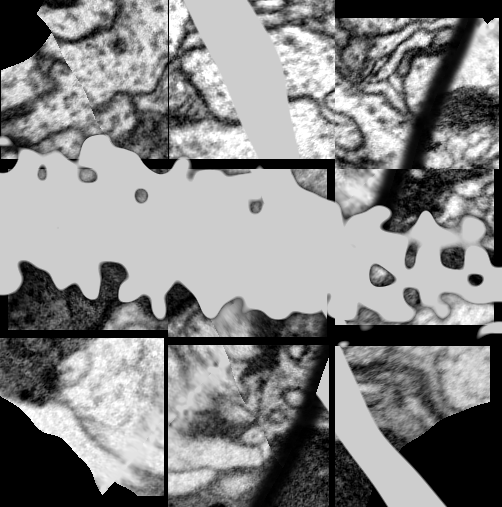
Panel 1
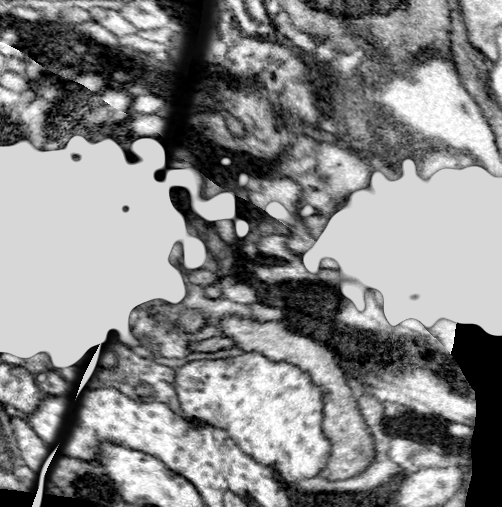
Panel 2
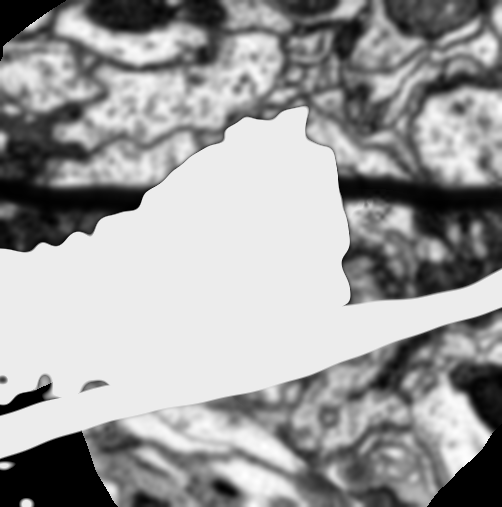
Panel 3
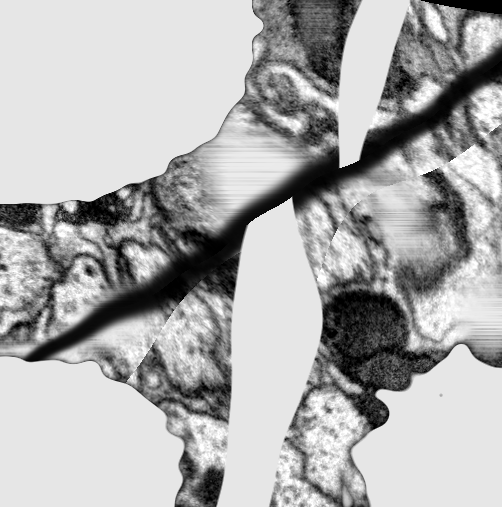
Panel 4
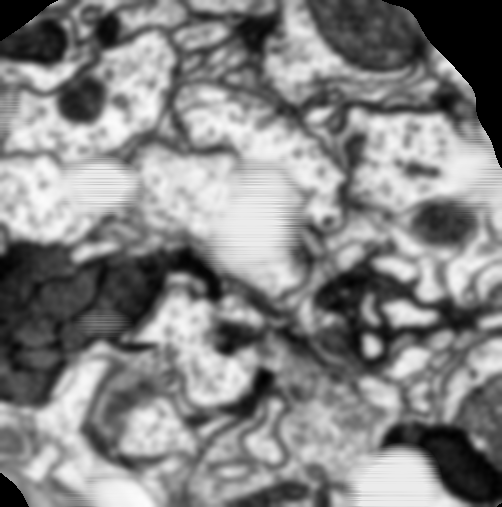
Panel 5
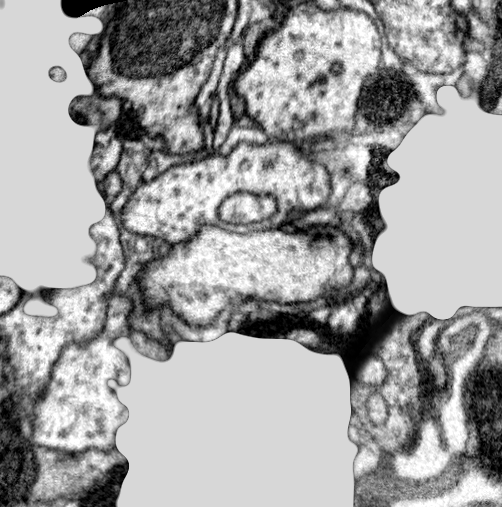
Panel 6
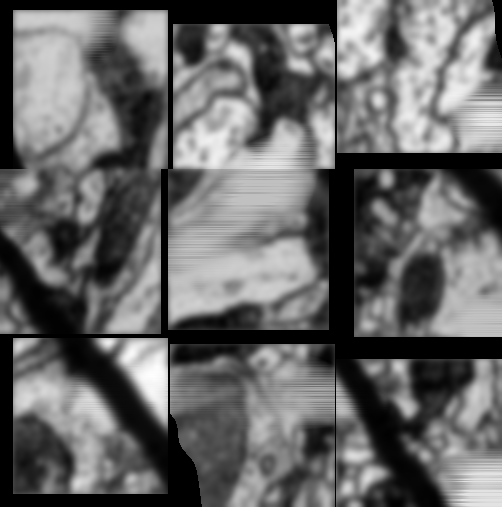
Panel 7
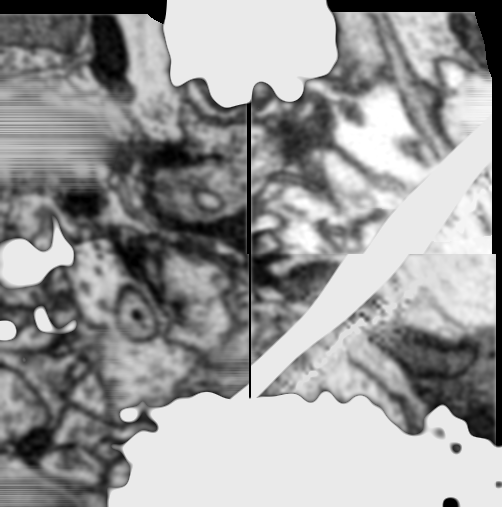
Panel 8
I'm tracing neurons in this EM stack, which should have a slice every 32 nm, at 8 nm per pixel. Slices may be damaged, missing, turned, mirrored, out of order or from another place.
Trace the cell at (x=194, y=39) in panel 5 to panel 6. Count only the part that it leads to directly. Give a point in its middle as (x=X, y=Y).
(x=101, y=161)

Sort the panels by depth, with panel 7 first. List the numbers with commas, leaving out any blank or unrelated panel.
7, 2, 8, 3, 1, 6, 4, 5

